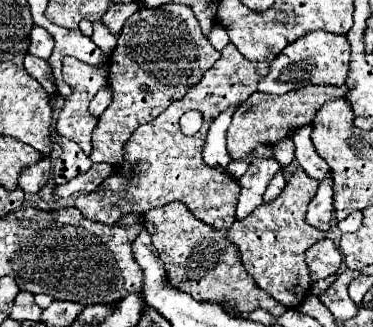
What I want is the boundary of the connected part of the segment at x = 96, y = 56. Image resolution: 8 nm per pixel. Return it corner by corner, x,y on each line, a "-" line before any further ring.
39,16
39,24
41,24
43,28
47,28
47,30
53,34
53,38
55,38
55,48
53,48
51,58
49,58
49,64
51,64
51,68
53,68
53,76
55,76
55,84
57,84
59,94
67,98
73,90
71,90
71,86
65,84
63,78
61,78
61,62
63,62
63,58
65,58
65,56
73,56
73,58
77,58
77,60
83,60
83,62
87,62
87,64
91,64
91,66
101,68
101,66
105,64
105,62
103,62
105,56
103,56
101,48
99,48
91,38
87,38
87,36
81,34
79,28
75,28
75,30
59,28
59,26
55,26
53,22
49,22
45,16

